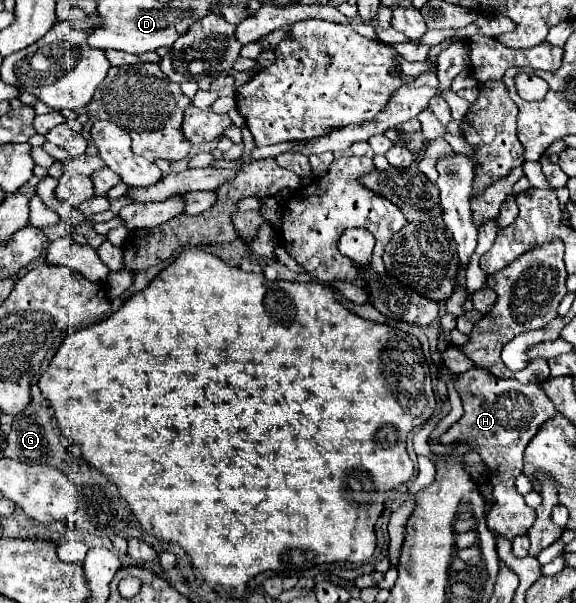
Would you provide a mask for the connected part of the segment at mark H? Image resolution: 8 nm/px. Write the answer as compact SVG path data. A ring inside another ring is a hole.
M480 367L456 375L454 387L462 397L464 415L440 437L440 443L468 443L476 453L480 453L490 473L494 495L494 505L486 517L490 531L500 533L508 539L524 535L532 527L536 513L516 491L514 479L522 473L522 459L528 441L536 435L540 423L550 419L556 409L552 407L552 401L544 395L540 385L524 385L514 379L496 379L490 371Z

